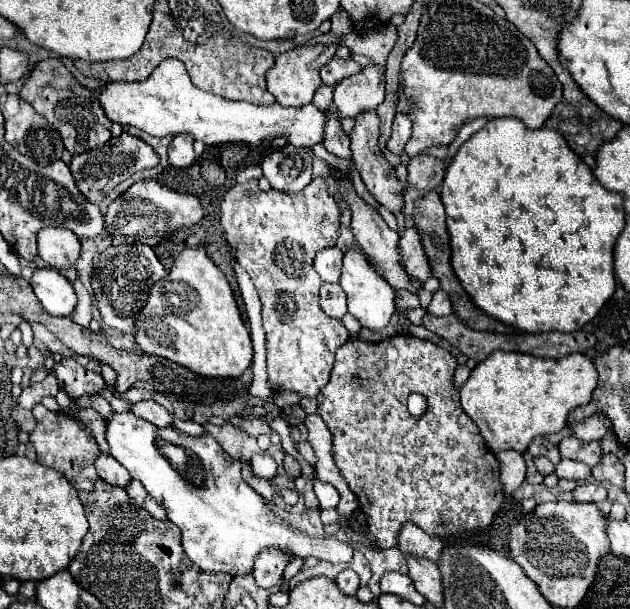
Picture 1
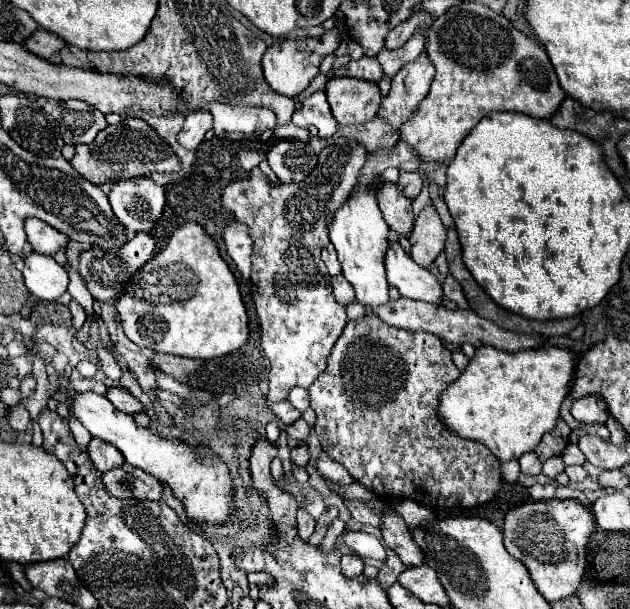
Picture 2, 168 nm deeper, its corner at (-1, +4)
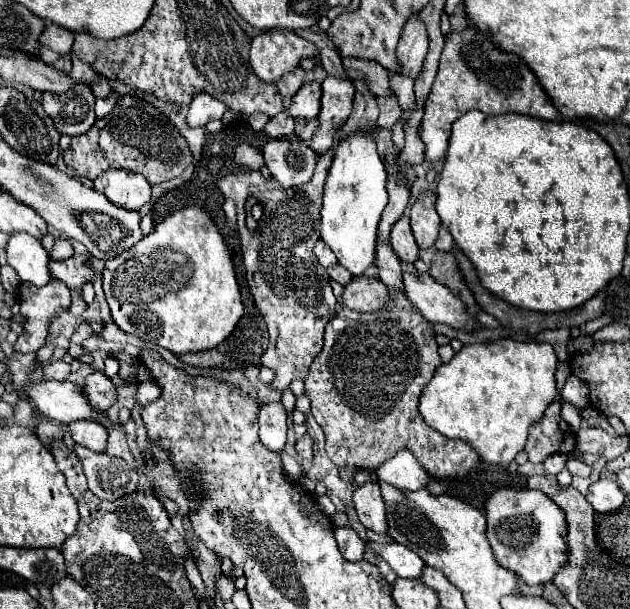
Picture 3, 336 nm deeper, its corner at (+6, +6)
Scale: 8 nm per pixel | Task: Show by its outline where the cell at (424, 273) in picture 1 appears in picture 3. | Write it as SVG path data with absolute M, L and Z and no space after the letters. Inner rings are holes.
M421 191L411 207L411 229L421 249L429 249L437 241L441 219L435 211L435 191Z

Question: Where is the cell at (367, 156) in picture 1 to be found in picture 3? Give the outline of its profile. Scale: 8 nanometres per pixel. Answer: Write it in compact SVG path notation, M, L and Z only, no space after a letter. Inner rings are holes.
M401 217L391 229L391 245L397 257L405 263L415 263L419 259L419 247L411 233L411 225L407 217Z

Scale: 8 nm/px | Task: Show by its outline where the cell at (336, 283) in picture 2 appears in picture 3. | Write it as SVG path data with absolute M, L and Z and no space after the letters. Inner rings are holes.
M341 265L329 267L327 273L329 273L329 277L331 277L333 281L337 281L337 283L341 283L341 285L347 285L347 283L353 279L353 275L351 275L345 267L341 267Z

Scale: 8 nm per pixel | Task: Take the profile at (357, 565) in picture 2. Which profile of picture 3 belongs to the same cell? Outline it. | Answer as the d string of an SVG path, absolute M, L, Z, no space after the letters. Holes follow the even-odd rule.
M339 527L339 529L335 529L335 539L337 539L337 545L347 561L361 561L363 559L365 541L355 533L355 529Z

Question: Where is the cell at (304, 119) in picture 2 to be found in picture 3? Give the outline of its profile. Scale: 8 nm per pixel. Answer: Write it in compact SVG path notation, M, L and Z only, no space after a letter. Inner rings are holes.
M311 81L305 83L297 95L293 97L293 103L289 107L289 113L293 117L305 117L305 119L315 119L321 103L321 83Z

